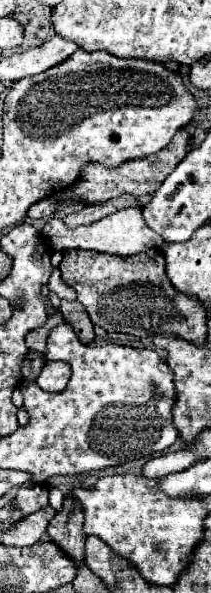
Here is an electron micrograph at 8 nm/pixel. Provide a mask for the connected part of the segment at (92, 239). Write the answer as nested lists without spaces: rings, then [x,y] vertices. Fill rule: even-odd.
[[[124,208],[120,212],[102,218],[100,222],[80,226],[80,228],[68,228],[60,218],[52,218],[46,222],[42,234],[48,240],[48,244],[60,252],[68,248],[76,248],[76,250],[98,250],[108,254],[132,256],[136,252],[144,252],[144,248],[160,248],[164,244],[164,240],[156,232],[152,232],[148,224],[144,224],[144,218],[140,216],[140,208]]]

